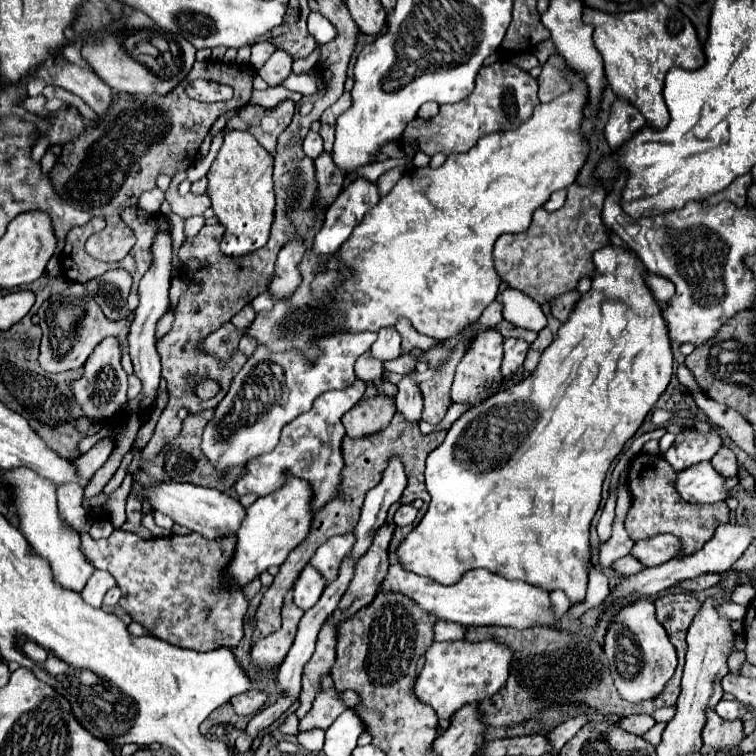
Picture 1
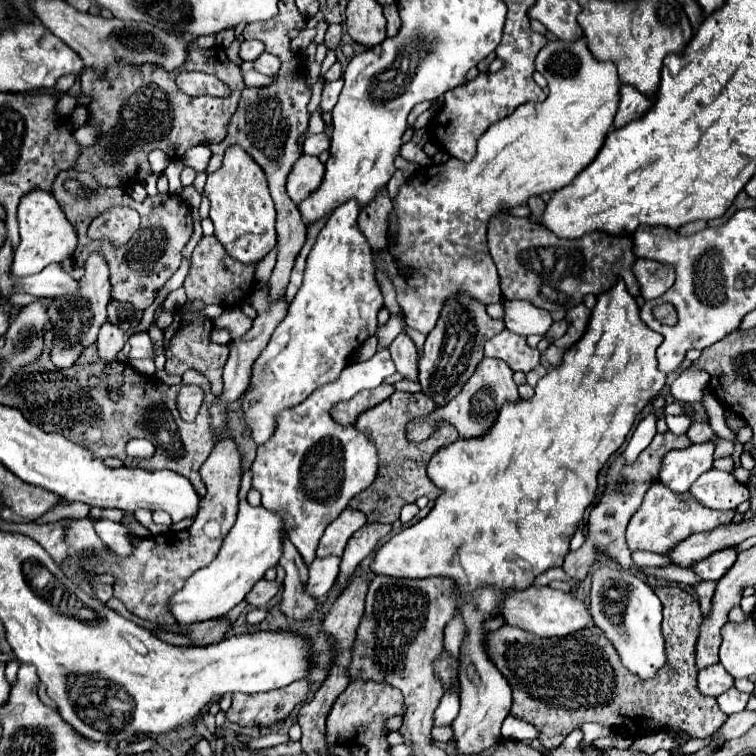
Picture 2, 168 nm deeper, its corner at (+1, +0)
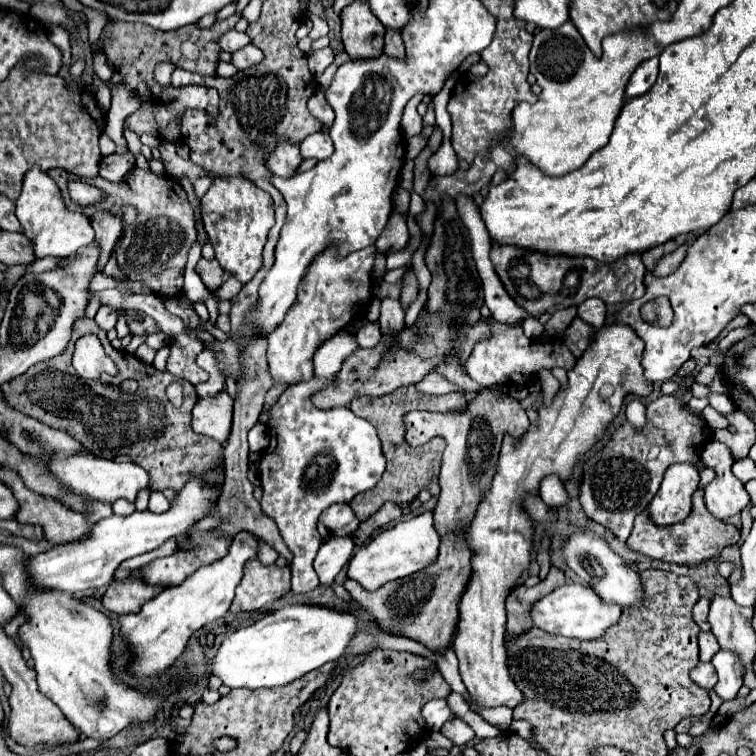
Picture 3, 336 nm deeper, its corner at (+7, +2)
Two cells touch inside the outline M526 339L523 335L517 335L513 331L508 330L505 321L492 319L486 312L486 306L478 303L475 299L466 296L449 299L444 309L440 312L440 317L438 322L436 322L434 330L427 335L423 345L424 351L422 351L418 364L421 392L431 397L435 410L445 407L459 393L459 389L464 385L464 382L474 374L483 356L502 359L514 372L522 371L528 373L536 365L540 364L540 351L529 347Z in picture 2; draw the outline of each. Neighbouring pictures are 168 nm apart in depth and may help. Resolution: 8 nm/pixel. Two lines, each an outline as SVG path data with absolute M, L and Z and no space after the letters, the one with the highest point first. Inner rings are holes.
M458 296L449 299L446 306L440 312L440 317L433 331L430 331L423 345L422 356L418 364L419 367L419 383L421 392L433 400L435 410L445 407L451 401L464 382L474 374L478 363L482 361L484 346L489 339L502 333L506 328L505 321L492 319L486 312L486 306L478 303L475 299L466 296Z
M504 329L484 346L483 356L502 359L512 371L528 373L540 363L540 351L529 347L526 337Z

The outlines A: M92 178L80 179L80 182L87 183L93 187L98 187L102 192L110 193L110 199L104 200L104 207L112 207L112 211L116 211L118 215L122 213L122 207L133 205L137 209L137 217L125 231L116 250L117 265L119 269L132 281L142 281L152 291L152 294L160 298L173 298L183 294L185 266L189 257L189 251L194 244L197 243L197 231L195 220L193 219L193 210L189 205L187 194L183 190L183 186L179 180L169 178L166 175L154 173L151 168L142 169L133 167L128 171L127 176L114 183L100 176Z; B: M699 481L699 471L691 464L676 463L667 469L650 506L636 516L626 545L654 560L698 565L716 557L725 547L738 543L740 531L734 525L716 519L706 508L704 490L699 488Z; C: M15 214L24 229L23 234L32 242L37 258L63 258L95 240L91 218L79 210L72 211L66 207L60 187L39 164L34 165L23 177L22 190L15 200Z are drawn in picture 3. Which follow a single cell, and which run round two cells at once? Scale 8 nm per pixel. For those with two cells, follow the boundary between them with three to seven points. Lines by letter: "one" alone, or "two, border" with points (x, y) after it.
A: one
B: two, border (699, 488), (692, 494), (690, 512), (680, 522), (658, 526), (647, 517), (647, 510)
C: one

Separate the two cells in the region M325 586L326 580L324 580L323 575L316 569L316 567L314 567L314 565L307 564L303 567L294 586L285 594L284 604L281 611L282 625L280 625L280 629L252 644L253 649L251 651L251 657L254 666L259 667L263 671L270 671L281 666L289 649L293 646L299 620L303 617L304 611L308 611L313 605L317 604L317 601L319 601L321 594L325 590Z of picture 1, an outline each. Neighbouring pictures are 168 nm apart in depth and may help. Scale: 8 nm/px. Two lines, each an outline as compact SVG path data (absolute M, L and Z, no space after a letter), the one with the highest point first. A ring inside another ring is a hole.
M307 564L299 573L294 583L294 603L303 611L308 611L317 604L325 590L326 580L314 565Z
M294 588L285 594L281 611L282 625L278 631L259 639L252 644L252 663L263 671L278 668L283 663L298 630L299 620L304 611L294 603Z

